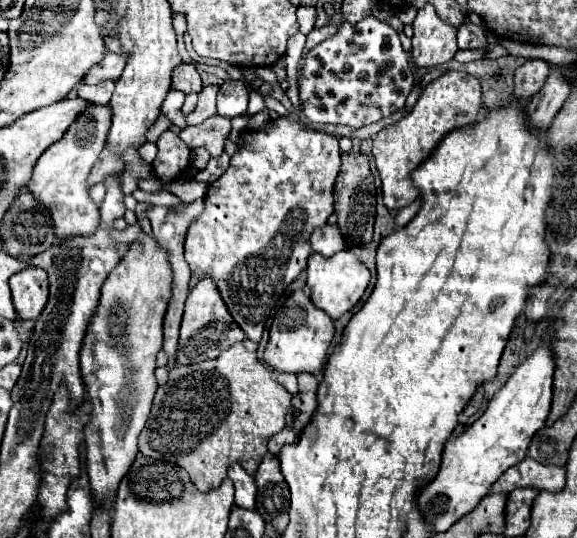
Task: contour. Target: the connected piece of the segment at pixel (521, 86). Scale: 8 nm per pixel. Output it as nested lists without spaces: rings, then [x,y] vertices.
[[[528,60],[514,74],[514,98],[520,102],[528,102],[538,90],[542,90],[548,78],[548,62],[544,60]]]

